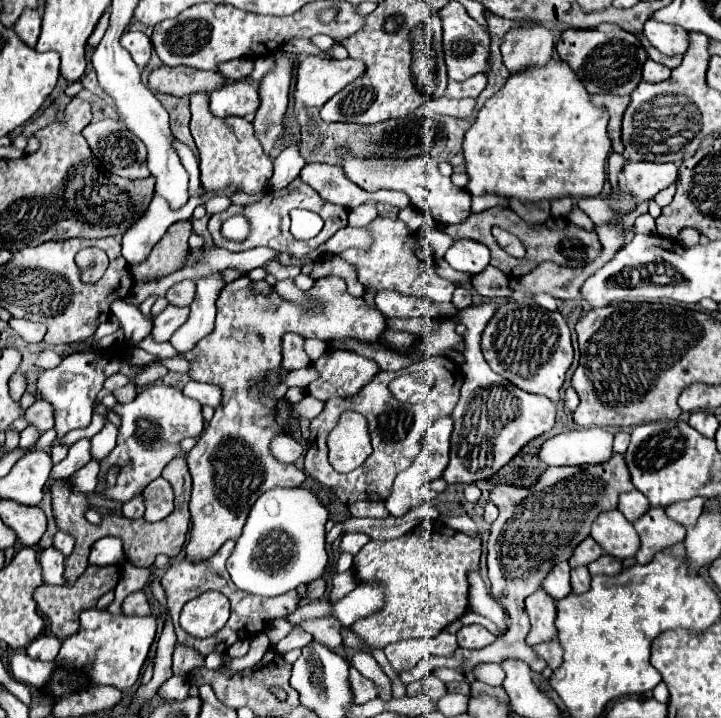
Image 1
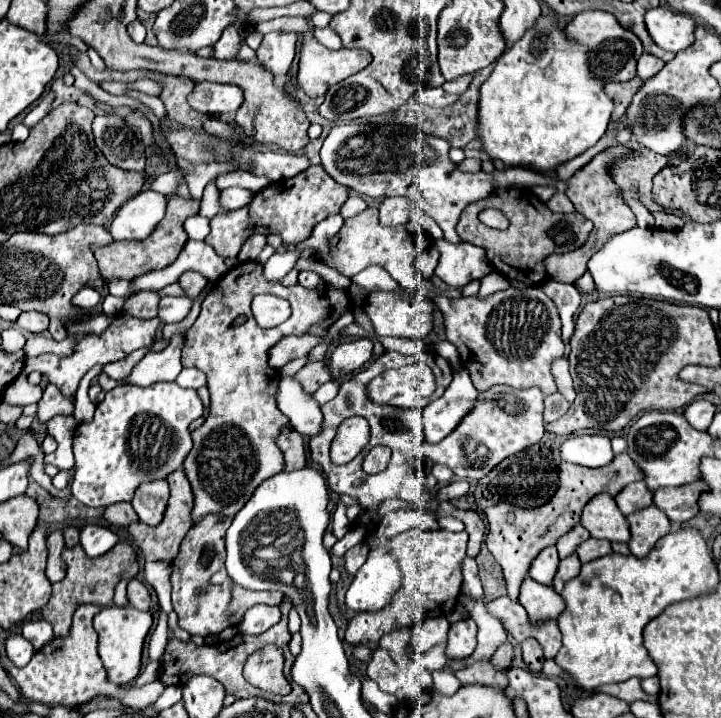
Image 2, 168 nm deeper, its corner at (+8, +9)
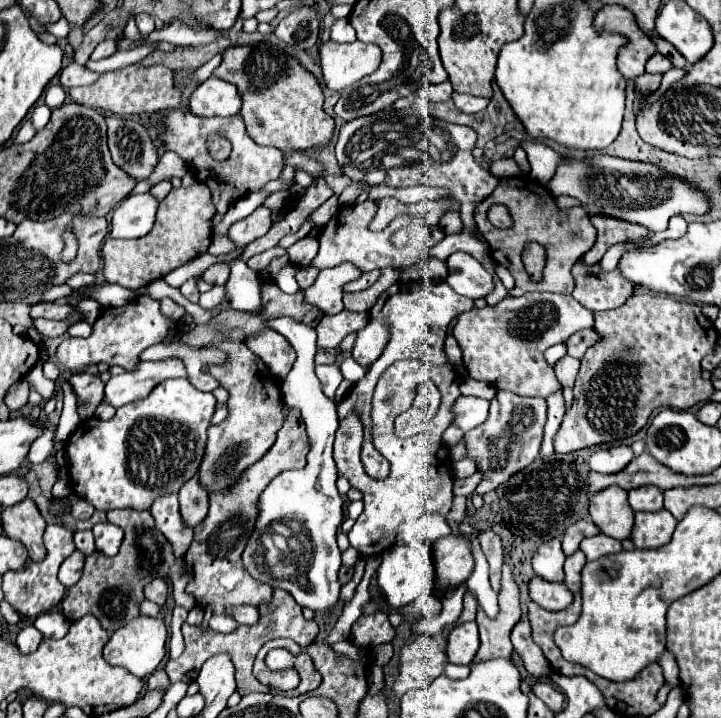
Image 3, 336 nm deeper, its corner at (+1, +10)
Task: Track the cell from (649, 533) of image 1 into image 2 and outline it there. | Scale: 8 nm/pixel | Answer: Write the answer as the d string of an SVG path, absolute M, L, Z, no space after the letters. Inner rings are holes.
M656 505L640 509L632 515L628 515L626 519L630 525L630 533L632 533L628 547L634 557L648 555L648 551L654 547L654 543L664 533L670 533L670 529L672 529L670 519Z

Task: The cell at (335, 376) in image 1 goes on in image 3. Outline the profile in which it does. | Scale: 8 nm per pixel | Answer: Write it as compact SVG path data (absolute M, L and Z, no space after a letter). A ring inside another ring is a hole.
M369 320L369 324L357 332L353 358L361 366L369 366L383 354L389 342L389 324L385 320Z

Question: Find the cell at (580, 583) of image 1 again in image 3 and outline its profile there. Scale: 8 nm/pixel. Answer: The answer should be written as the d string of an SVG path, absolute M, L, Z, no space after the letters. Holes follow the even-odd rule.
M577 550L575 554L571 554L565 560L565 584L573 594L577 594L581 590L581 570L583 570L585 562L587 560L581 550Z

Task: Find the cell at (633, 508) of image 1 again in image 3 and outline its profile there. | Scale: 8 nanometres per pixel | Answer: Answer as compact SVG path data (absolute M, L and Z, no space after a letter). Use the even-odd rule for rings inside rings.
M639 486L629 492L631 508L643 512L657 512L663 508L663 492L657 486Z

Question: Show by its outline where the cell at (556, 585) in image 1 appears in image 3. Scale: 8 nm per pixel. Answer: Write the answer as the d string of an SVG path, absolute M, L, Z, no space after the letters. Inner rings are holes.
M553 538L537 548L533 556L533 570L537 576L545 580L563 582L563 562L565 562L565 554L561 550L561 542L559 538Z

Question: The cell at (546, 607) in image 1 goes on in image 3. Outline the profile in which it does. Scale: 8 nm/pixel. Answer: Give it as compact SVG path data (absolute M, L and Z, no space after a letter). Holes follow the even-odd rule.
M539 576L531 578L529 596L545 610L563 610L573 602L573 594L563 582L549 582Z

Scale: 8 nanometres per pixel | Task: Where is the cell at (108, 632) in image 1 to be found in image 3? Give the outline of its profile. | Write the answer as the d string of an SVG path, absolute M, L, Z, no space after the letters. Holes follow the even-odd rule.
M139 616L131 622L127 622L127 626L119 628L111 634L111 640L107 642L103 654L105 654L105 660L109 664L123 666L131 674L135 674L139 678L147 678L161 664L161 660L165 656L165 642L167 642L167 628L165 628L163 620L161 618Z

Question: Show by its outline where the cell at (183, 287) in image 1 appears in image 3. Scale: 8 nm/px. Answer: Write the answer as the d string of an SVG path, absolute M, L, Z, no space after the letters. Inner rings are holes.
M219 262L219 264L213 264L211 268L207 268L201 276L205 282L209 284L225 284L227 278L229 278L229 264L227 262Z

